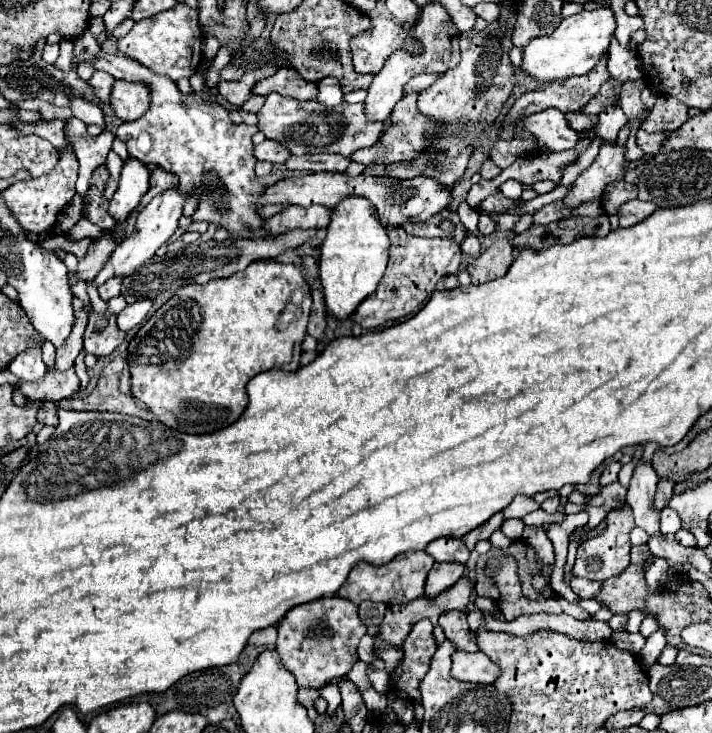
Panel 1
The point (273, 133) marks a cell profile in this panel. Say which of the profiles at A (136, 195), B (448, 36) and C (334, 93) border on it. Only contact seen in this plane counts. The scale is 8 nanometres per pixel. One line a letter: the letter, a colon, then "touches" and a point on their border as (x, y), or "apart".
A: apart
B: touches (372, 118)
C: touches (329, 106)

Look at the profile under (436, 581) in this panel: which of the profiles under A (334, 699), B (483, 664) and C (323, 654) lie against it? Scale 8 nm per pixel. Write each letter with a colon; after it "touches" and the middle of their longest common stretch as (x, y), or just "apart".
A: apart
B: apart
C: apart

